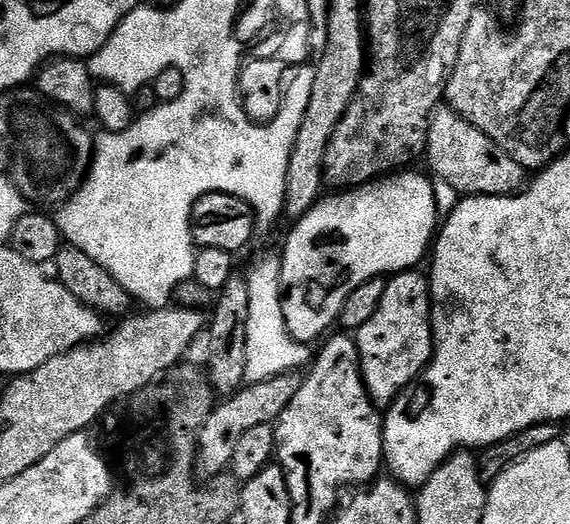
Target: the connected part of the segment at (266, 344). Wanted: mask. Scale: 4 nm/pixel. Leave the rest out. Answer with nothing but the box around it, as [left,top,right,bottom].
[246,258,314,383]

